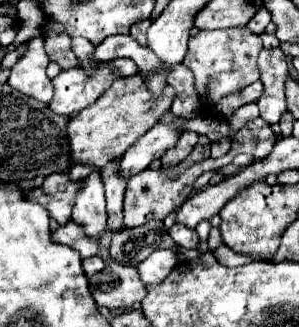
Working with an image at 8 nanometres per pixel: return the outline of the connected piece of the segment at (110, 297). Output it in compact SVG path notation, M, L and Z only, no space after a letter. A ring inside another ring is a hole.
M111 263L101 273L95 273L89 279L89 285L93 289L93 299L97 305L107 309L119 309L119 307L131 307L133 303L141 301L147 295L145 283L139 279L139 271L131 265ZM97 287L111 287L109 291L97 289Z

